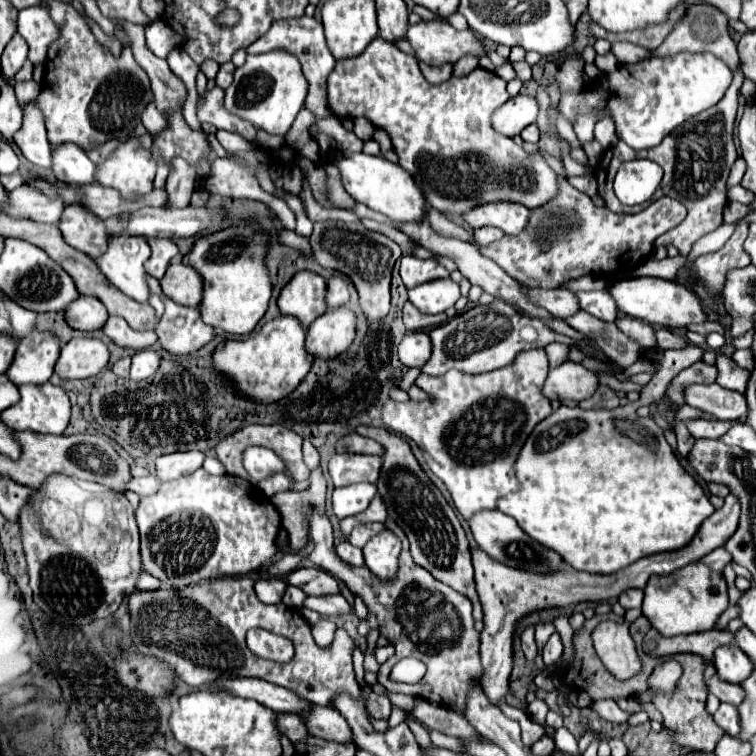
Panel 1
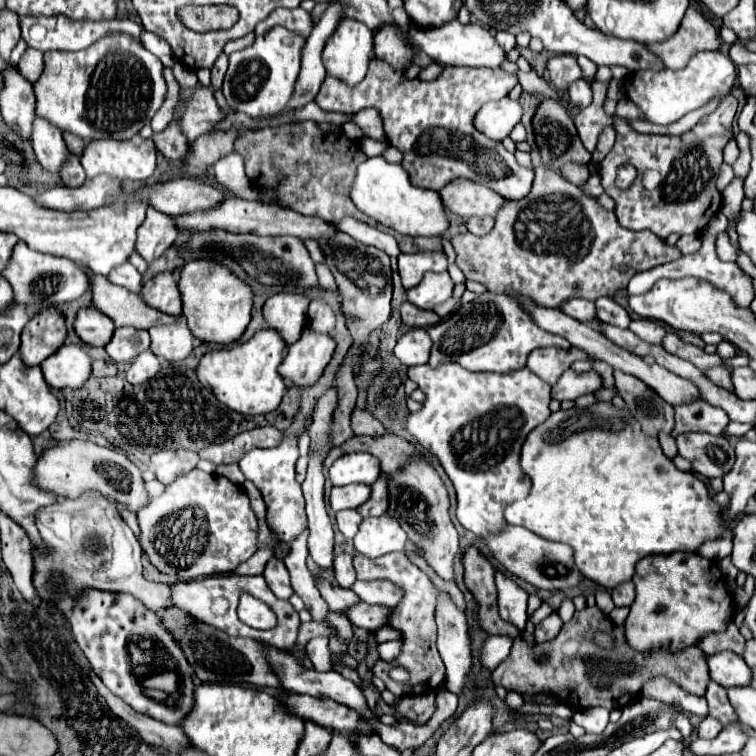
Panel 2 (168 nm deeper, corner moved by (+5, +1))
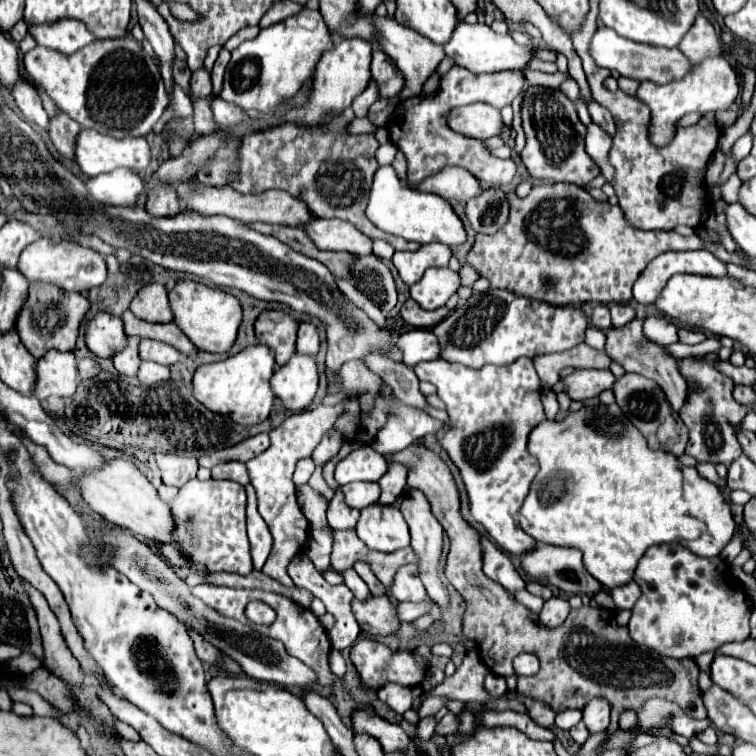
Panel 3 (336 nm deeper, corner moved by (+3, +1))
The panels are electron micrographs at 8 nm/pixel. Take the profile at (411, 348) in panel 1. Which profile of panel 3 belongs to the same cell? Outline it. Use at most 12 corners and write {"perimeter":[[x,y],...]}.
{"perimeter":[[410,330],[398,338],[404,364],[440,356],[432,330]]}

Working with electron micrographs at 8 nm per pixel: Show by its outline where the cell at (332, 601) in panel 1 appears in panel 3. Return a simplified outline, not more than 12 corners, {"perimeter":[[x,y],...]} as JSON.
{"perimeter":[[432,600],[400,602],[400,622],[414,622],[430,612]]}

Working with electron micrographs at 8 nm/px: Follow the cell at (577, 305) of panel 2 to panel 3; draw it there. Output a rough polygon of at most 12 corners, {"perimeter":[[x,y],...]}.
{"perimeter":[[598,304],[592,324],[600,330],[612,328],[608,306]]}

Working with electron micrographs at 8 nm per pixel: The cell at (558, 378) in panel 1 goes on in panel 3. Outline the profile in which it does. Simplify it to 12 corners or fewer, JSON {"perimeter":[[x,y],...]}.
{"perimeter":[[574,370],[566,378],[572,400],[612,388],[610,370]]}

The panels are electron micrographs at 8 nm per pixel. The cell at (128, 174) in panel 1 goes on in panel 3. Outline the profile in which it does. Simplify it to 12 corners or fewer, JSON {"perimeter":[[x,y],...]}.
{"perimeter":[[82,128],[74,160],[86,176],[150,164],[146,138]]}

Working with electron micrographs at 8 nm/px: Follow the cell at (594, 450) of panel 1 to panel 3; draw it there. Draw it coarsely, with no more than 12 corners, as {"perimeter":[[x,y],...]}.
{"perimeter":[[616,404],[544,420],[520,510],[608,590],[654,544],[718,556],[716,484]]}

